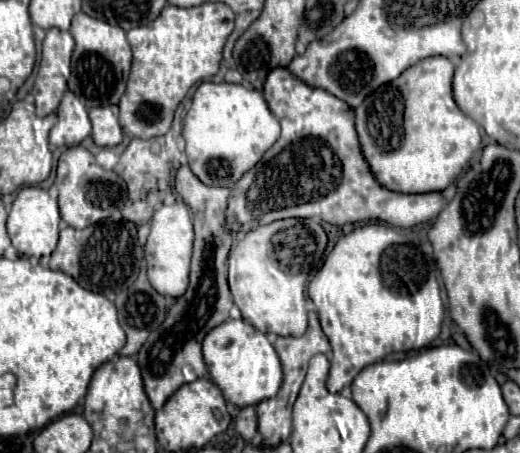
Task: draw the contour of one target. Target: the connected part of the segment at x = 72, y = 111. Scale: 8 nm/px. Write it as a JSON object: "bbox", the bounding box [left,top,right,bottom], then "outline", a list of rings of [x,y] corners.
{"bbox":[50,90,92,146],"outline":[[[68,90],[58,106],[58,122],[50,132],[50,144],[54,146],[76,146],[90,136],[92,126],[88,120],[86,106]]]}

